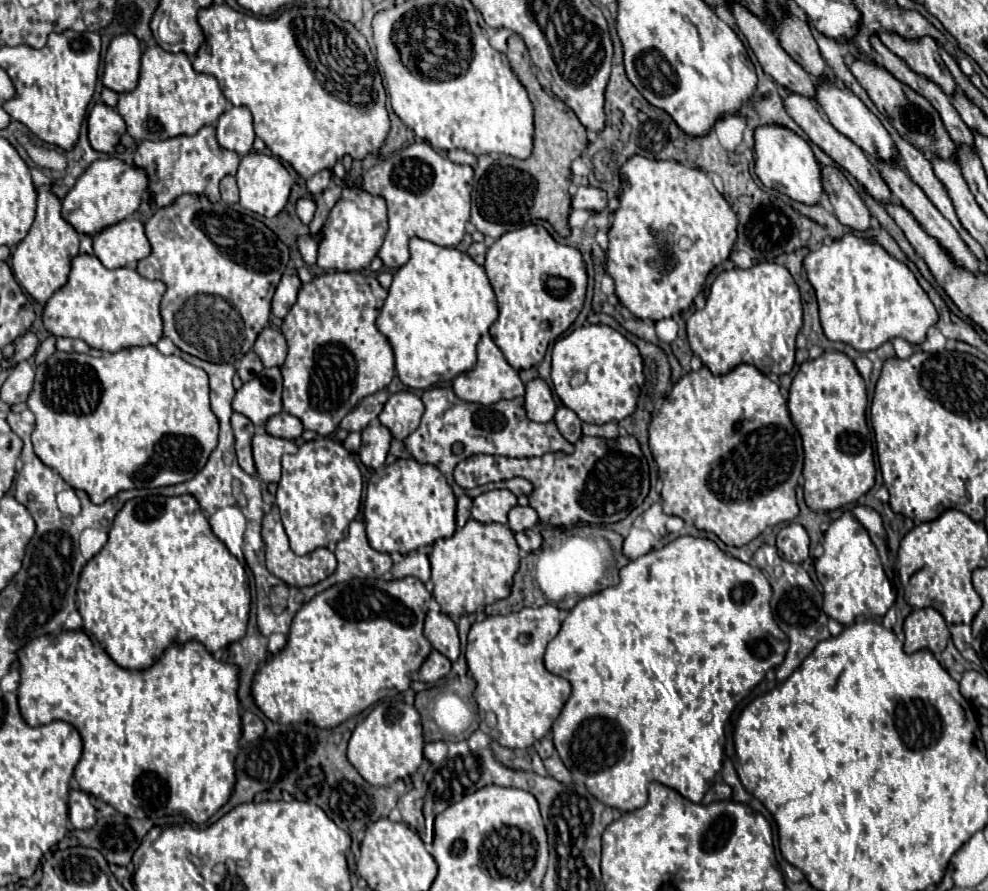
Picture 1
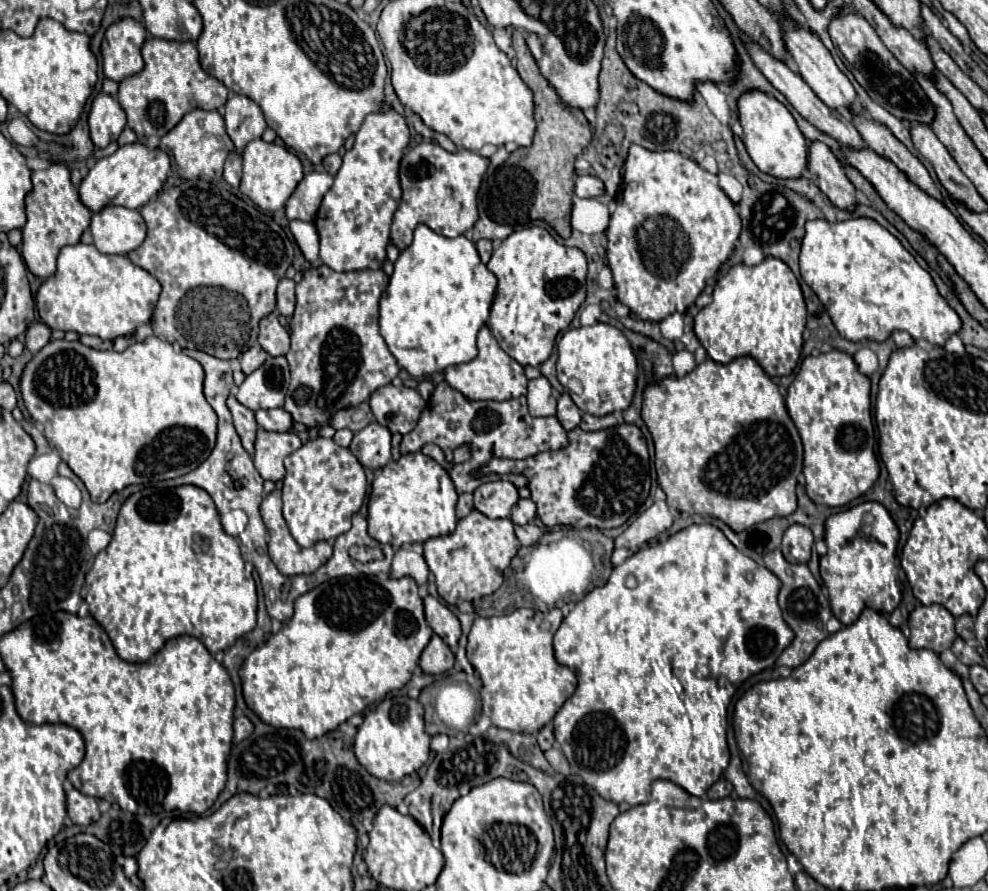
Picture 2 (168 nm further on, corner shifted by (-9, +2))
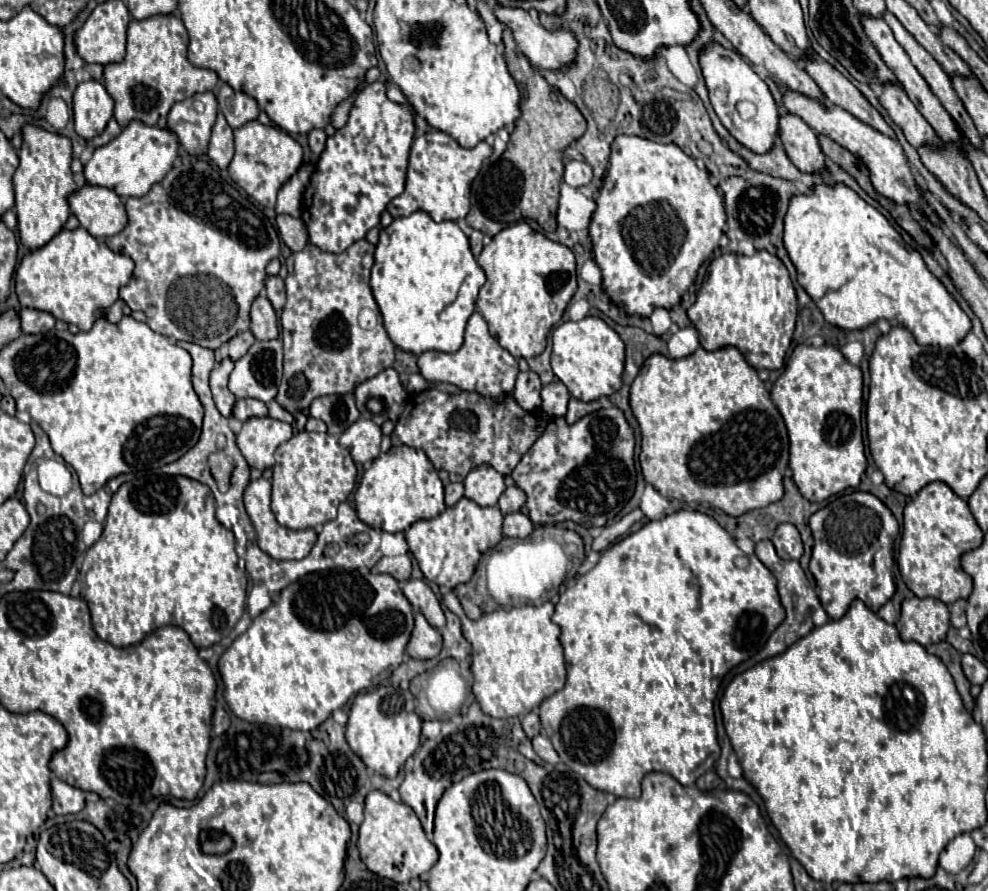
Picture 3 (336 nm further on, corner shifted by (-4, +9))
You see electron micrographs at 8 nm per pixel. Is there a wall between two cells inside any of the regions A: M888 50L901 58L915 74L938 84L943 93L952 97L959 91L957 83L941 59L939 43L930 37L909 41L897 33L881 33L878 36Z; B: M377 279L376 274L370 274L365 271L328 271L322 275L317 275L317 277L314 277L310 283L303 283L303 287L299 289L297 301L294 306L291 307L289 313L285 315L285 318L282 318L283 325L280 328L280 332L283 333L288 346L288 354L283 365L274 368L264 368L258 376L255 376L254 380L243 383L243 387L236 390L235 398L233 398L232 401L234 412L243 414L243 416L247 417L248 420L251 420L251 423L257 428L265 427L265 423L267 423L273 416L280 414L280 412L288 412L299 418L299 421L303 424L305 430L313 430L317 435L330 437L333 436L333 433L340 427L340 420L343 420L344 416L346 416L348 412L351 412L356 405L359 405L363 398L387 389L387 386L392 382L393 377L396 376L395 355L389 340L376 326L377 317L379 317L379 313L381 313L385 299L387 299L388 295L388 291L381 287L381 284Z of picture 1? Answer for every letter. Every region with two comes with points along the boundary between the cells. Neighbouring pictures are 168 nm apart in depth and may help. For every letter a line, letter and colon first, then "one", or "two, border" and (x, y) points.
A: one
B: two, border (280, 367), (279, 371), (283, 381), (281, 389), (283, 410)

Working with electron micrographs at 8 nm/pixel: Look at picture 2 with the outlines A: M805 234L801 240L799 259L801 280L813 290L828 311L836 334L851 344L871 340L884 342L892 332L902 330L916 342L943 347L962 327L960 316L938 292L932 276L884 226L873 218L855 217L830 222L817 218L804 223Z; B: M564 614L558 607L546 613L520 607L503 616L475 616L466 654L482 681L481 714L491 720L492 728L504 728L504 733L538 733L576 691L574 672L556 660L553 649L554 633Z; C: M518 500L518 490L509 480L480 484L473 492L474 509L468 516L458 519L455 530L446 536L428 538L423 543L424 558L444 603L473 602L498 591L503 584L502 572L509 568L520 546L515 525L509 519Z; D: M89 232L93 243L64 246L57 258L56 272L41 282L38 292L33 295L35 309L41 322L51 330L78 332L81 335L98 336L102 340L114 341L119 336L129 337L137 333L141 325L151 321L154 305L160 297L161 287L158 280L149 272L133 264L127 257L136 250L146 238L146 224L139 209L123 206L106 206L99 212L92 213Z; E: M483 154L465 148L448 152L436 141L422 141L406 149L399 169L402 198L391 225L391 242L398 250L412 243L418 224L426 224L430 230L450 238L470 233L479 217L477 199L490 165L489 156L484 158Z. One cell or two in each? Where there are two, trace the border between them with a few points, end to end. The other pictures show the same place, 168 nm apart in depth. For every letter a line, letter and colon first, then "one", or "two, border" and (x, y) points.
A: one
B: one
C: two, border (474, 509), (492, 518), (508, 519)
D: two, border (93, 243), (102, 253), (121, 253), (126, 255)
E: one

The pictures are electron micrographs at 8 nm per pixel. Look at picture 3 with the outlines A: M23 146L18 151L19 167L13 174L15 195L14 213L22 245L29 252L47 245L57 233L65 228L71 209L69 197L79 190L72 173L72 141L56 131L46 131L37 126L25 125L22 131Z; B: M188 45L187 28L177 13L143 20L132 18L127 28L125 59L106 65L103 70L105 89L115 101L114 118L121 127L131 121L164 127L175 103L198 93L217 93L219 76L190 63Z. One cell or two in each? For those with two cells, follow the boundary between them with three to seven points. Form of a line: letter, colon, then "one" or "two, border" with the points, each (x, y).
A: one
B: one

